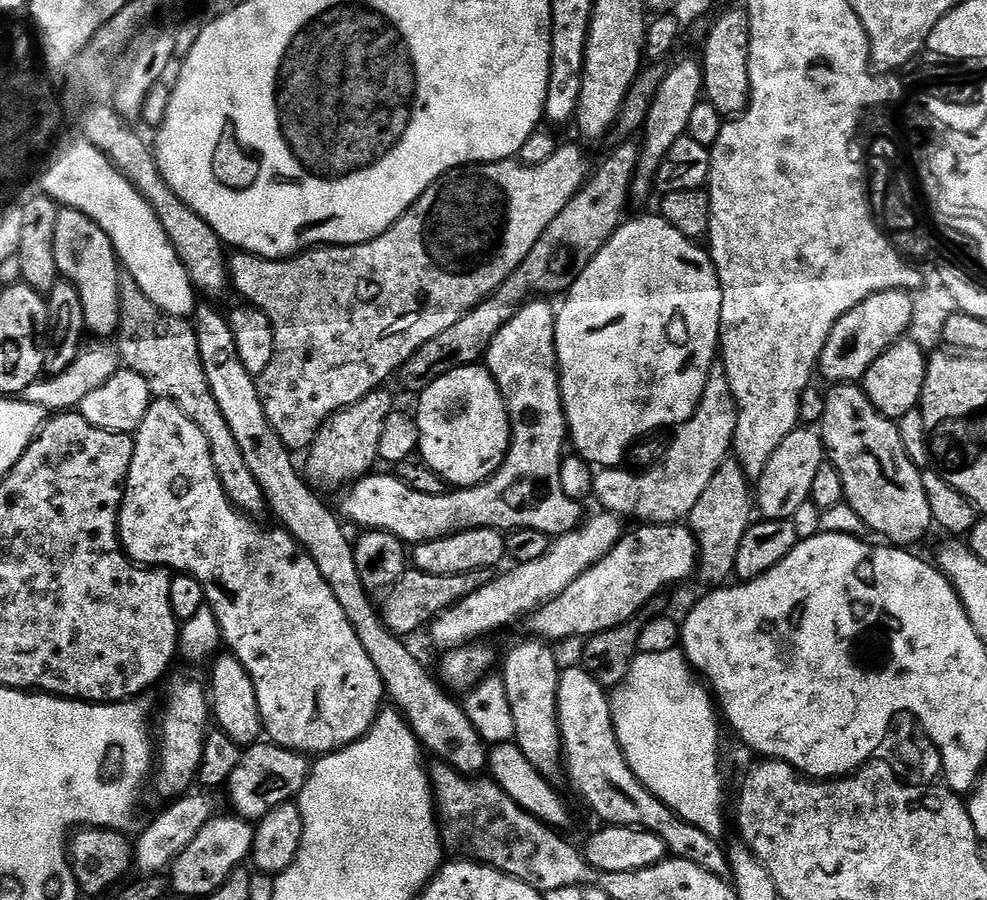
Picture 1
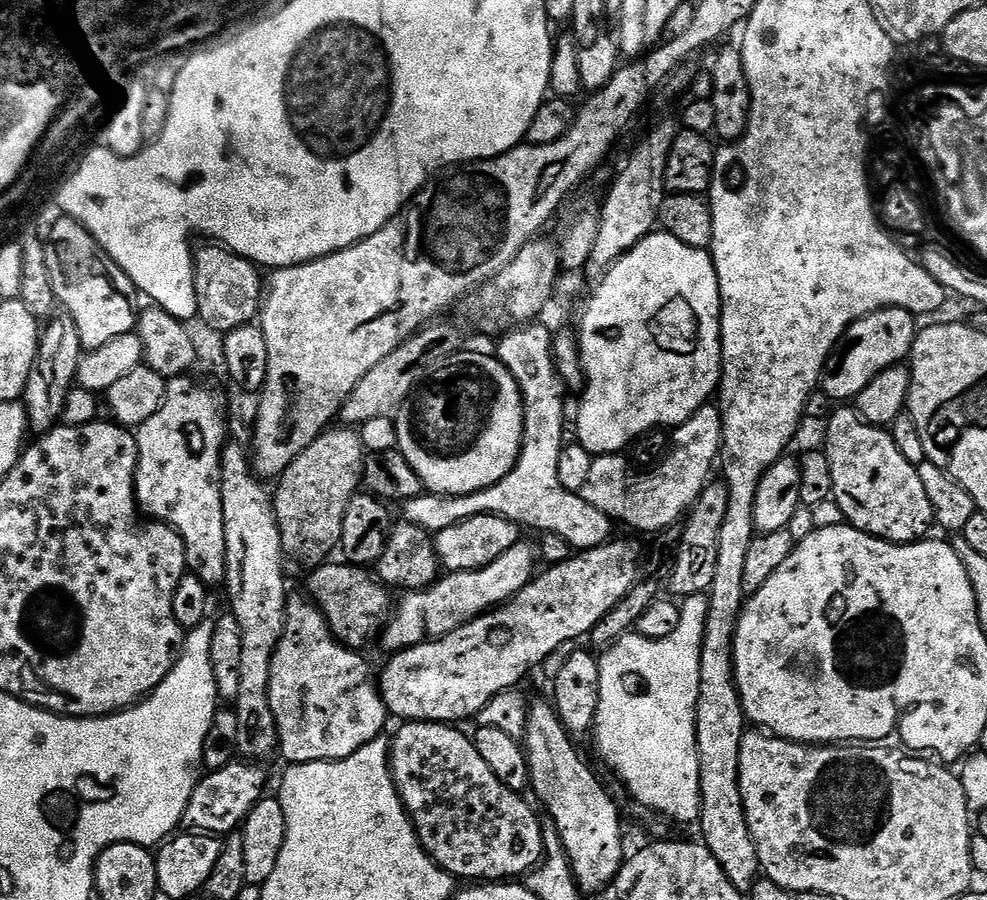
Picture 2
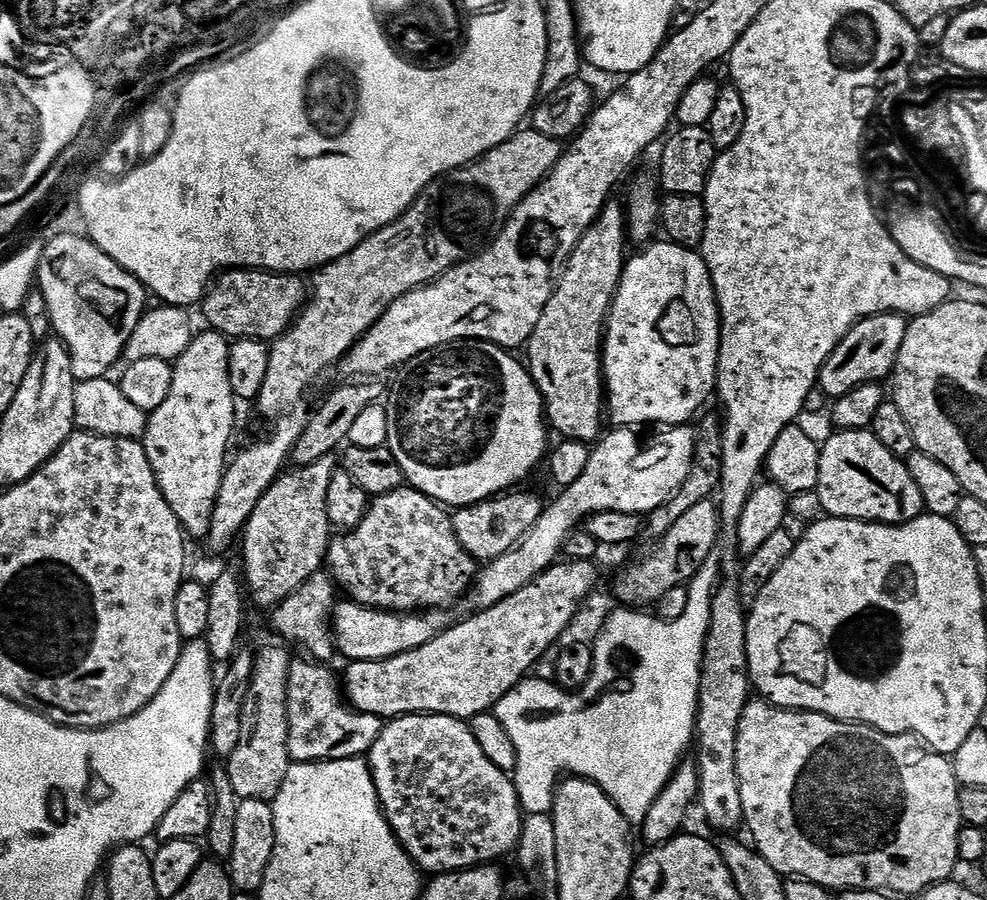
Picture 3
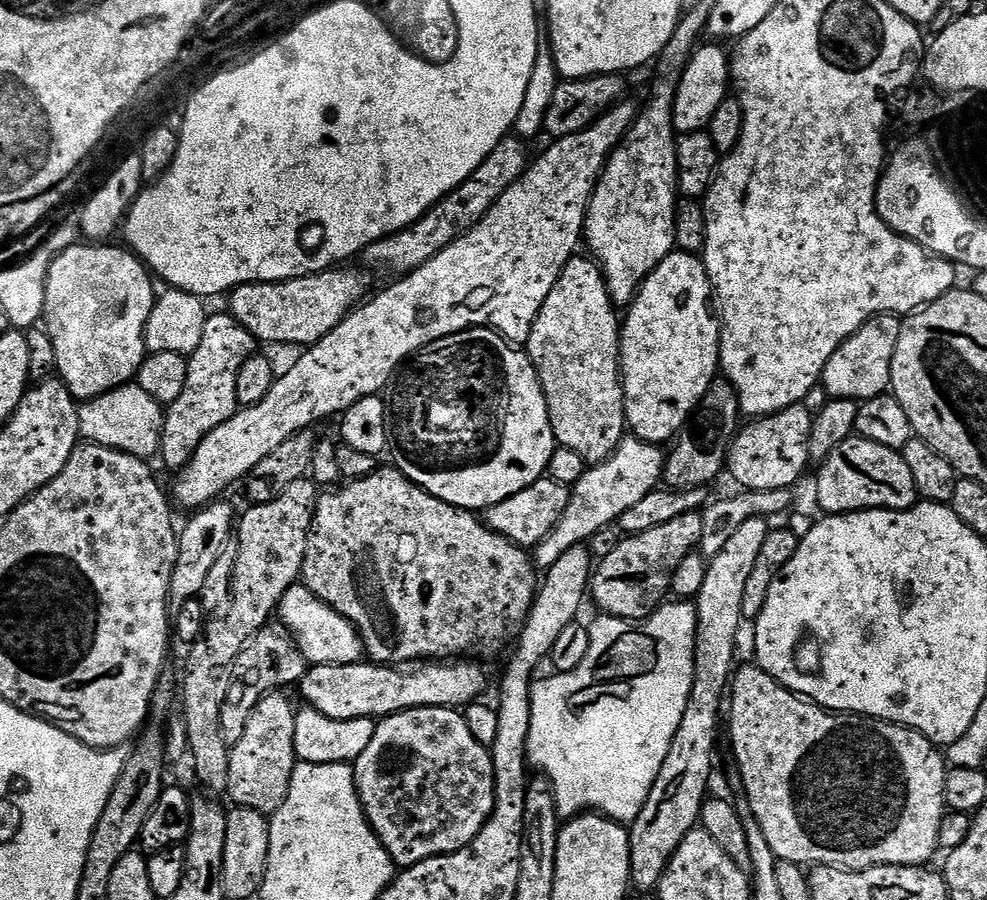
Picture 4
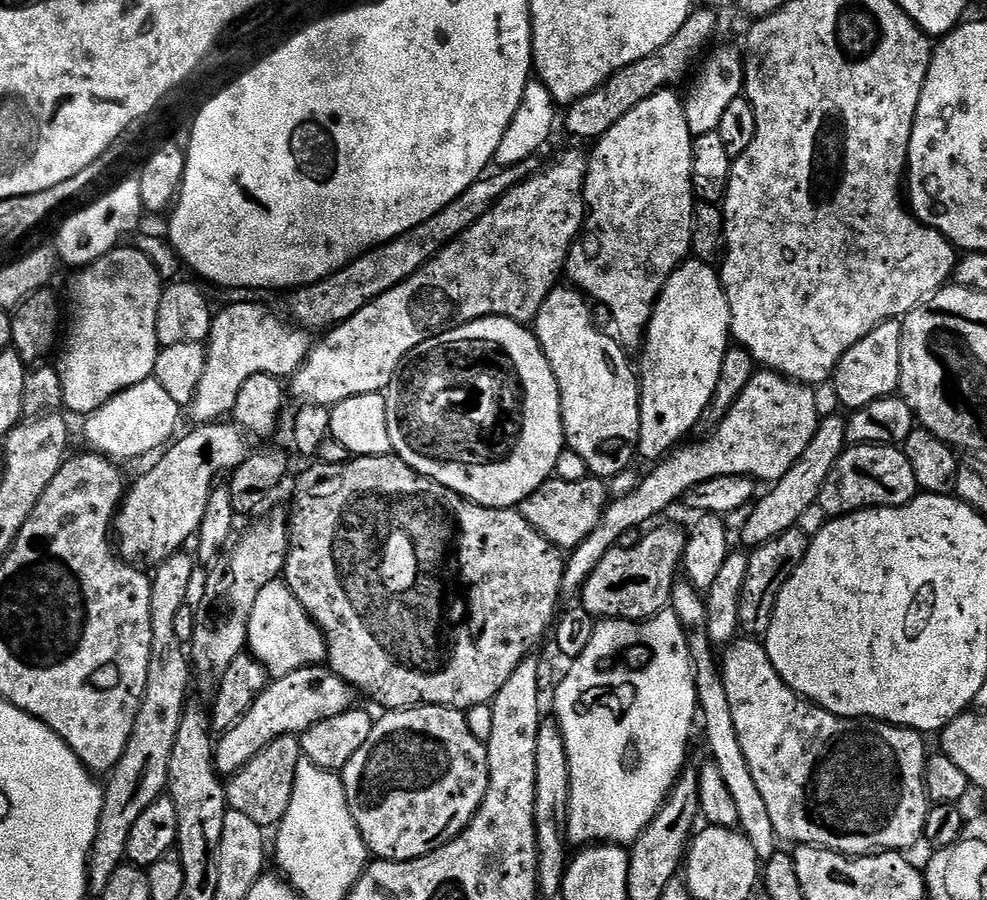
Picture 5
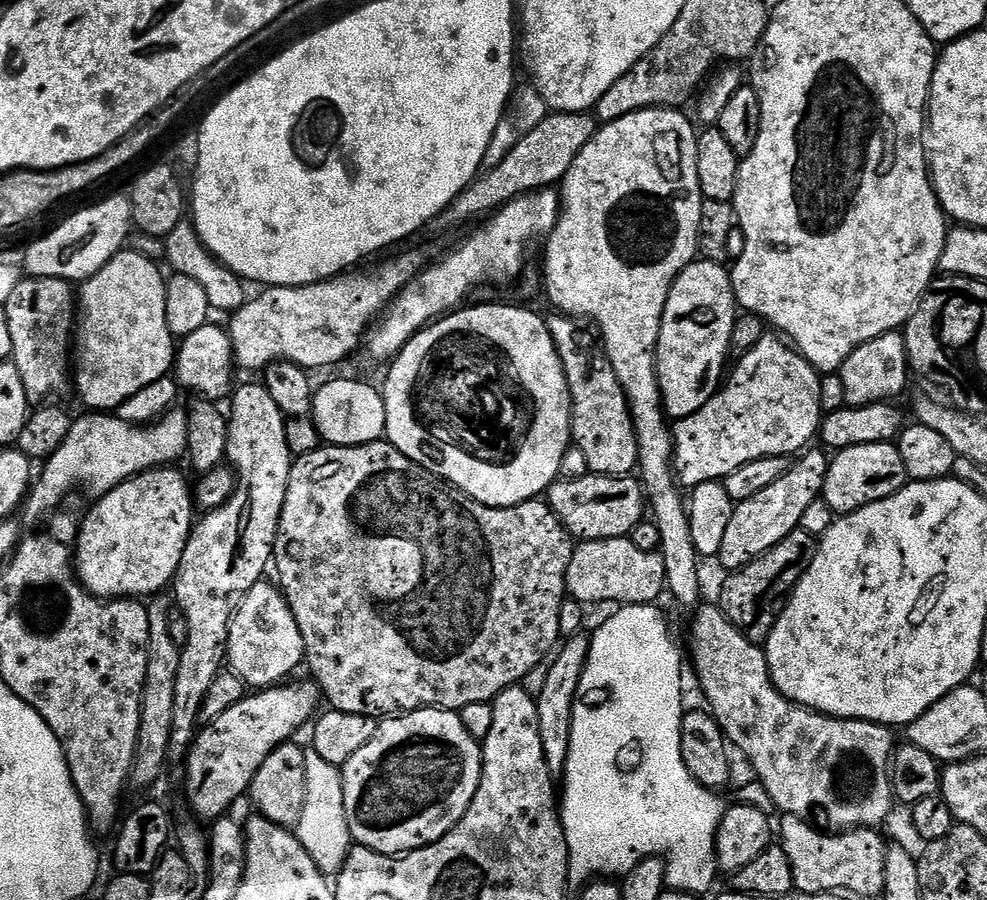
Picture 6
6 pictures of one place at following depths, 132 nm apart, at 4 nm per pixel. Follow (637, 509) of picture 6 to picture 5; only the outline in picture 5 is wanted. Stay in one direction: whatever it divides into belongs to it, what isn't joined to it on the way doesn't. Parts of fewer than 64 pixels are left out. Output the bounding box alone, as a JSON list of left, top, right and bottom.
[518,478,610,550]

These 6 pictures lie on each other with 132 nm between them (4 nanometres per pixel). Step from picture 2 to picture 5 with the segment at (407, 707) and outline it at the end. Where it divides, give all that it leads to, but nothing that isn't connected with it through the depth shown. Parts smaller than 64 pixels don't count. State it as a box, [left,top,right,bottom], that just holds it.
[215,666,353,778]

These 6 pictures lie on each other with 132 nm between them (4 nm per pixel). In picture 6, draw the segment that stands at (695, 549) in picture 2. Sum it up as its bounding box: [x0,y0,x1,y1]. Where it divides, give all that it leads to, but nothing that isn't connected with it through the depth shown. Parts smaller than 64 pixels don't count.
[566,538,666,604]

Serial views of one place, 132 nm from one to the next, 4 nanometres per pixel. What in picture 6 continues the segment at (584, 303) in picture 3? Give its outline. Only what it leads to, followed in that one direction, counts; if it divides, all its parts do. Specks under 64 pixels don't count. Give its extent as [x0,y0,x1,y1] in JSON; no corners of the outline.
[547,314,640,476]

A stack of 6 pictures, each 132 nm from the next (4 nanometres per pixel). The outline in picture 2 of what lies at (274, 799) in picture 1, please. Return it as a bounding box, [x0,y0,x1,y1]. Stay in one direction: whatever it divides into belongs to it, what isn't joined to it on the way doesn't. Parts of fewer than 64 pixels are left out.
[183,758,268,838]

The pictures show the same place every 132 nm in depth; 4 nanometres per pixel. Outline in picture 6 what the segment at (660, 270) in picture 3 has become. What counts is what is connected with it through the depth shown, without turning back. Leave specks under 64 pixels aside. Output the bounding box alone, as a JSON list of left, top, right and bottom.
[656,258,738,421]

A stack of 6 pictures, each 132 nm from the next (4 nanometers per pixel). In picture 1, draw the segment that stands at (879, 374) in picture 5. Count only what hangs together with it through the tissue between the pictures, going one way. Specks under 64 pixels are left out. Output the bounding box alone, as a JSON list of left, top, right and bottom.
[819,291,913,386]

